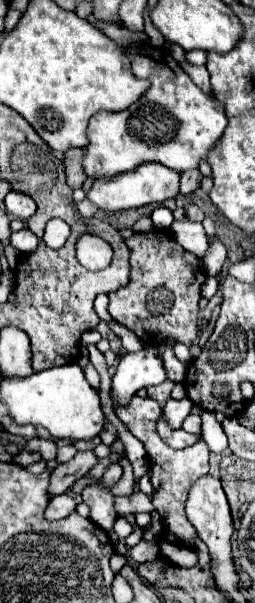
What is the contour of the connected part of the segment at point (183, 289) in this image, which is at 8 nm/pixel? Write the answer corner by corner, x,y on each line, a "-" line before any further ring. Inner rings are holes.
171,230
139,232
125,240
131,250
131,280
125,288
109,294
109,314
115,322
127,326
143,344
161,346
163,340
175,338
183,344
193,344
199,332
199,300
205,270
201,260
191,252
183,252

